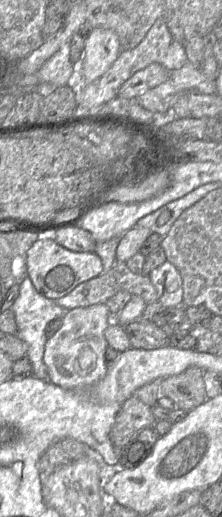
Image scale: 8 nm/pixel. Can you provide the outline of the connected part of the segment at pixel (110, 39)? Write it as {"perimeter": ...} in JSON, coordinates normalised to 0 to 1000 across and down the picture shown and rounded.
{"perimeter":[[[405,56],[365,124],[369,162],[401,162],[446,153],[523,118],[545,97],[536,74],[509,58]]]}

